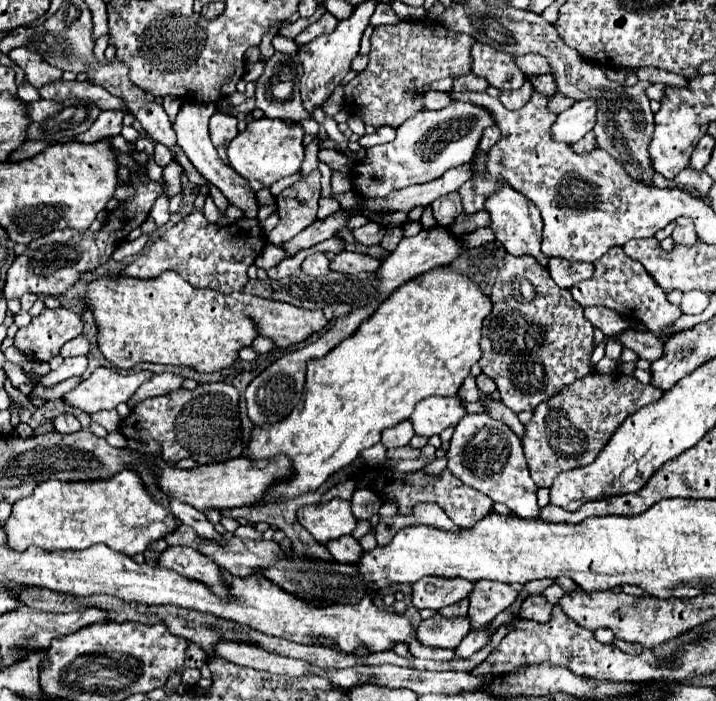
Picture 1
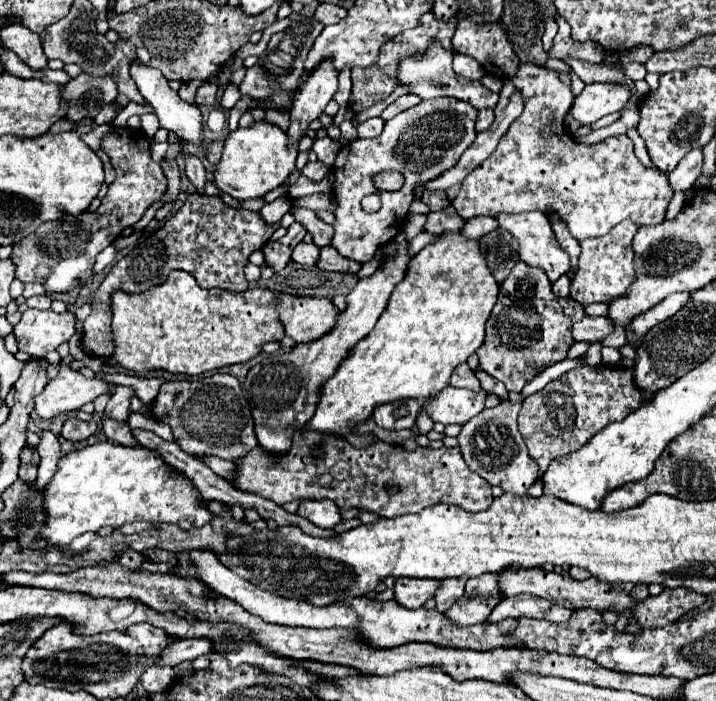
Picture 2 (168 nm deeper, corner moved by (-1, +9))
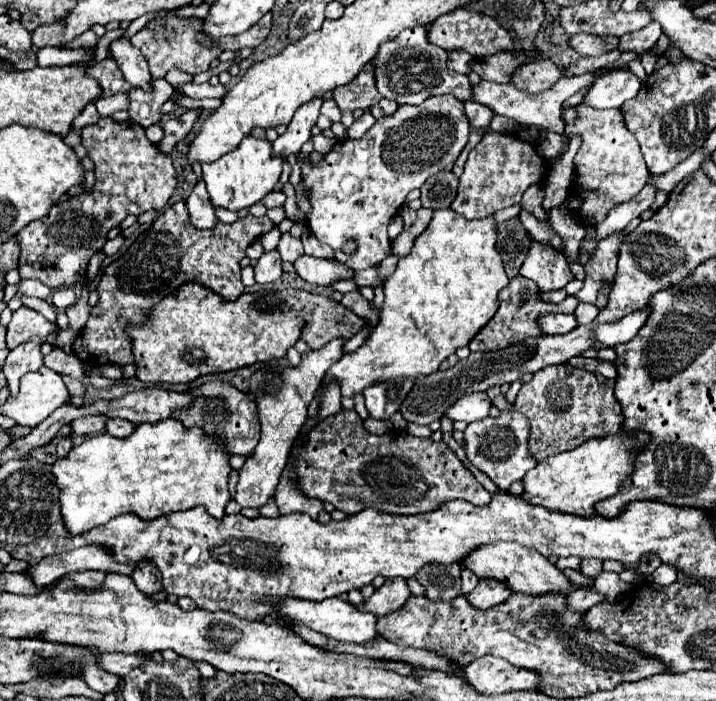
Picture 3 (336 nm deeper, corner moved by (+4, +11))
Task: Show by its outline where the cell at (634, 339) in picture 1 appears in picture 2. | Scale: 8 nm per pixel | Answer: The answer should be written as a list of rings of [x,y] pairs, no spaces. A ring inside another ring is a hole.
[[[584,317],[580,323],[574,323],[574,327],[570,331],[574,335],[574,341],[594,343],[594,341],[606,337],[612,329],[614,329],[614,325],[608,317]]]

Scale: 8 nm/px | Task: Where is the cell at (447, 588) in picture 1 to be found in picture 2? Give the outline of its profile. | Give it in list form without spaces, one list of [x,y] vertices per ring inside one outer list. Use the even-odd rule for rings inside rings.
[[[396,579],[394,585],[394,601],[408,609],[418,609],[426,603],[426,599],[434,597],[440,581],[436,579]]]

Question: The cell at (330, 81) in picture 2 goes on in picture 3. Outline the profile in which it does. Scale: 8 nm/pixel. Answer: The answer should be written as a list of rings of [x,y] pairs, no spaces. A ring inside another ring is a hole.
[[[315,97],[297,109],[291,123],[287,125],[287,131],[279,135],[279,139],[273,143],[273,153],[281,157],[287,157],[289,153],[299,153],[301,145],[311,137],[311,129],[319,117],[321,103],[323,99]]]

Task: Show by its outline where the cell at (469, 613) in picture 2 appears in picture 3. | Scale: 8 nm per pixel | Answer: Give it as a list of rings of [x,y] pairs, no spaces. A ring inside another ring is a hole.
[[[479,579],[479,585],[467,595],[467,601],[473,609],[479,611],[487,611],[503,601],[507,601],[509,597],[509,589],[505,585],[501,585],[499,581],[493,579]]]

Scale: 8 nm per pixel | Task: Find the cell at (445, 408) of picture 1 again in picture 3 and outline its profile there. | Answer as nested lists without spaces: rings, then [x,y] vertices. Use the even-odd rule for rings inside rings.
[[[467,393],[465,397],[461,397],[459,401],[455,401],[449,411],[445,413],[445,417],[449,417],[451,421],[477,421],[481,417],[489,415],[489,407],[491,401],[487,397],[487,393]]]

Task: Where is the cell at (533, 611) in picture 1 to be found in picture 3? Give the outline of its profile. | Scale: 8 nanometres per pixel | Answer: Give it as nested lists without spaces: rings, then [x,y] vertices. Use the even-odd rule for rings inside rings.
[[[579,589],[577,593],[569,593],[567,599],[565,599],[565,605],[577,613],[585,613],[587,609],[591,609],[595,603],[601,603],[603,601],[603,595],[595,589],[591,591],[585,591],[585,589]]]

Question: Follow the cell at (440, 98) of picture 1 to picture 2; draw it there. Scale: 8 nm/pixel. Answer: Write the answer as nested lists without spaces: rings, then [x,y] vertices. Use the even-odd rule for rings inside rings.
[[[402,95],[402,97],[398,97],[392,105],[388,105],[388,107],[384,109],[382,119],[388,121],[388,119],[392,119],[394,115],[398,115],[398,113],[402,113],[402,111],[406,111],[406,109],[410,109],[410,107],[414,107],[414,105],[418,105],[418,103],[420,103],[420,99],[418,99],[416,95]]]

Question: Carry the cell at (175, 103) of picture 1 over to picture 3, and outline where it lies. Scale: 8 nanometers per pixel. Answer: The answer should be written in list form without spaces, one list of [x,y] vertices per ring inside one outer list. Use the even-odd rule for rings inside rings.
[[[171,69],[167,75],[165,75],[165,79],[173,85],[173,87],[177,87],[177,85],[183,85],[183,83],[189,83],[193,77],[189,75],[189,73],[185,73],[185,71],[179,71],[179,69]]]

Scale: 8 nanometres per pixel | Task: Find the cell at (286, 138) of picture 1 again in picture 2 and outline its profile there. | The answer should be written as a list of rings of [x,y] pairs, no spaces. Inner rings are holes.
[[[264,121],[254,123],[254,127],[250,129],[236,129],[228,135],[222,159],[214,167],[214,185],[222,193],[238,201],[264,197],[268,191],[276,189],[288,179],[288,175],[294,171],[296,155],[298,141],[290,141],[288,135],[278,125]]]

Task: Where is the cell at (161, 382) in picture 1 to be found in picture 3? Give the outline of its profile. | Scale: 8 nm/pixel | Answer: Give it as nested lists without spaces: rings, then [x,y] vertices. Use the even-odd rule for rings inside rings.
[[[85,415],[81,419],[75,419],[71,423],[71,427],[79,435],[95,435],[95,433],[101,433],[105,429],[107,421],[109,421],[107,415]]]

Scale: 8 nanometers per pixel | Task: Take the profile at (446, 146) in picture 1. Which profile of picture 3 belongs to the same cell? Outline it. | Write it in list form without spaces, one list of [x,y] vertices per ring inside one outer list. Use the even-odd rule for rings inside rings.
[[[439,95],[439,97],[429,97],[429,99],[423,101],[421,105],[401,105],[393,115],[381,117],[381,119],[373,125],[373,129],[369,129],[369,133],[365,133],[365,137],[361,137],[361,139],[345,139],[345,141],[339,141],[339,143],[323,157],[323,161],[321,161],[317,167],[309,167],[309,165],[305,163],[305,157],[307,157],[307,155],[299,153],[297,159],[303,161],[303,165],[301,165],[303,181],[305,181],[305,185],[311,189],[311,199],[309,199],[309,201],[311,201],[313,209],[311,209],[311,213],[307,215],[309,231],[311,231],[321,243],[329,245],[329,247],[335,251],[335,259],[337,259],[337,261],[349,265],[349,267],[355,269],[355,271],[359,271],[359,269],[369,269],[369,267],[381,263],[381,261],[385,259],[389,247],[391,247],[391,239],[389,239],[389,235],[387,235],[387,225],[389,225],[389,221],[397,215],[399,207],[405,203],[407,193],[413,191],[413,189],[419,189],[431,175],[437,175],[437,173],[441,173],[441,171],[451,171],[451,169],[453,169],[453,165],[455,165],[459,153],[463,151],[463,147],[465,147],[467,141],[469,141],[469,129],[471,129],[471,127],[469,127],[469,121],[467,121],[467,117],[465,117],[463,103],[461,103],[457,97],[453,97],[453,95]],[[349,239],[355,241],[355,245],[357,245],[357,251],[351,253],[351,255],[347,255],[347,253],[343,251],[343,247],[349,243]]]

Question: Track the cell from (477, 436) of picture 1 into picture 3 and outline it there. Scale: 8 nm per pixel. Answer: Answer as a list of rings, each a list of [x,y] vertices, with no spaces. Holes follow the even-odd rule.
[[[515,409],[501,411],[499,417],[485,417],[481,421],[473,421],[465,429],[463,445],[467,459],[481,469],[501,491],[507,491],[509,485],[517,479],[523,479],[529,469],[537,465],[537,459],[527,449],[529,439],[529,421]]]

